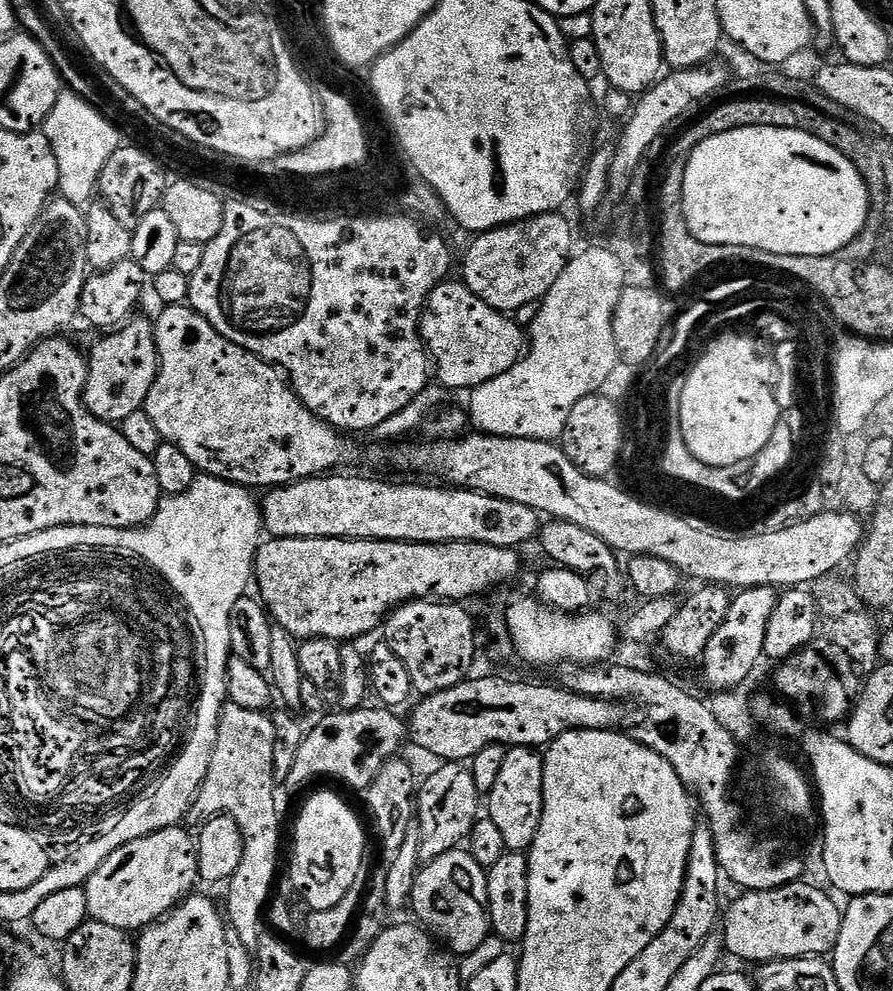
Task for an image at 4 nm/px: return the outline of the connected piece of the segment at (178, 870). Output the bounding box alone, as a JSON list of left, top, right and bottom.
[83,826,199,934]

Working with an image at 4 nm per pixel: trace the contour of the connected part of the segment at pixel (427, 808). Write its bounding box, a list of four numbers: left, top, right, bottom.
[418,762,482,862]

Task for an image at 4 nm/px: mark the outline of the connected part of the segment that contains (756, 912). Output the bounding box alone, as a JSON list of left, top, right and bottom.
[722,883,842,966]

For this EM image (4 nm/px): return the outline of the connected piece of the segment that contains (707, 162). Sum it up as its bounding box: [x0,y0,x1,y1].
[679,126,870,256]

